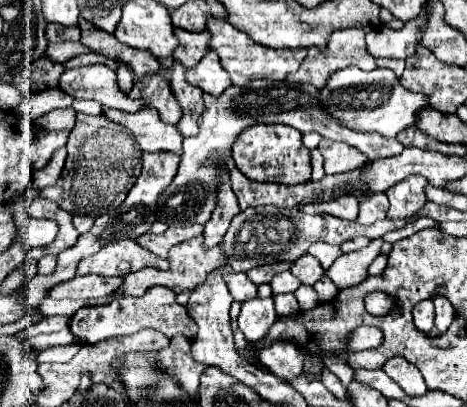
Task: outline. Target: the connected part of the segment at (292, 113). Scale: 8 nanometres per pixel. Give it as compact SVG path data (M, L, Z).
M256 81L248 87L228 87L220 97L204 95L204 115L198 119L198 135L184 139L184 153L180 157L180 167L174 177L174 181L166 187L162 193L160 205L158 205L158 219L168 225L194 225L194 223L206 223L214 211L214 205L218 201L218 183L222 173L222 161L228 161L232 155L232 145L238 139L238 135L258 123L284 123L300 133L318 131L324 139L334 141L346 141L348 145L360 149L364 155L368 155L370 161L380 157L398 155L404 145L396 139L386 139L378 133L358 133L350 131L346 127L338 127L334 119L326 119L318 111L318 89L314 85L306 83L290 83L290 81Z

